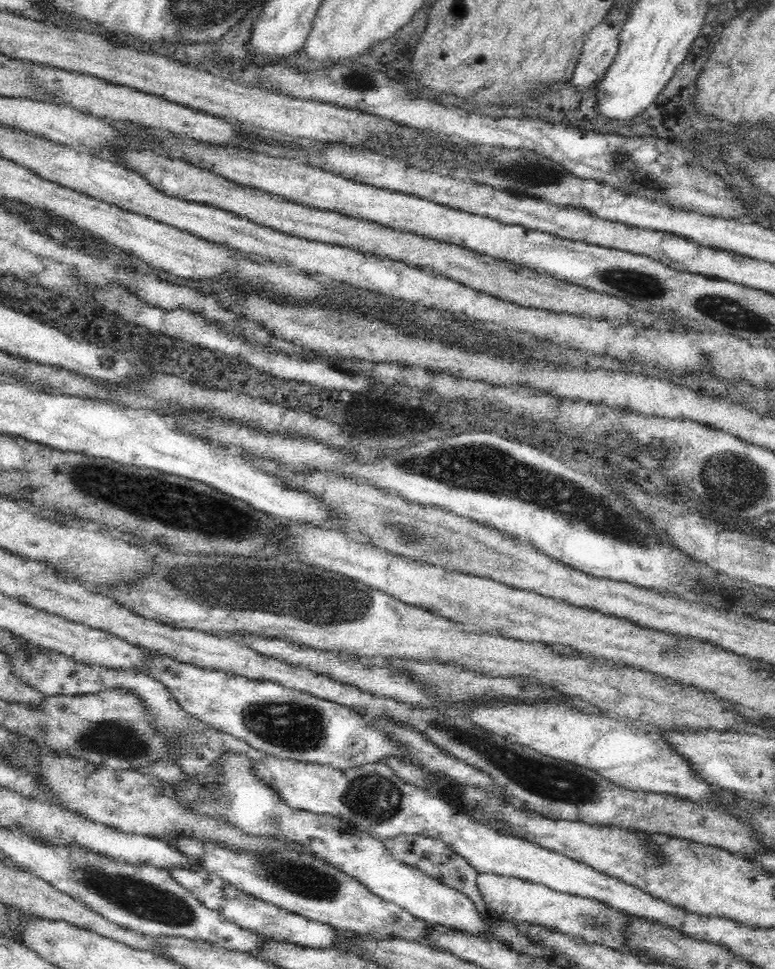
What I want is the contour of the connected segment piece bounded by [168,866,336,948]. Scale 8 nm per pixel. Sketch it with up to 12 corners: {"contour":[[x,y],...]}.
{"contour":[[202,868],[168,873],[207,909],[243,929],[312,948],[332,925],[261,901]]}

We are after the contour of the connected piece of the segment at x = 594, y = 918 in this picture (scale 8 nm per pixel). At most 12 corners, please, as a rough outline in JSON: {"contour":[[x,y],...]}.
{"contour":[[479,874],[504,922],[626,951],[620,913],[513,876]]}

